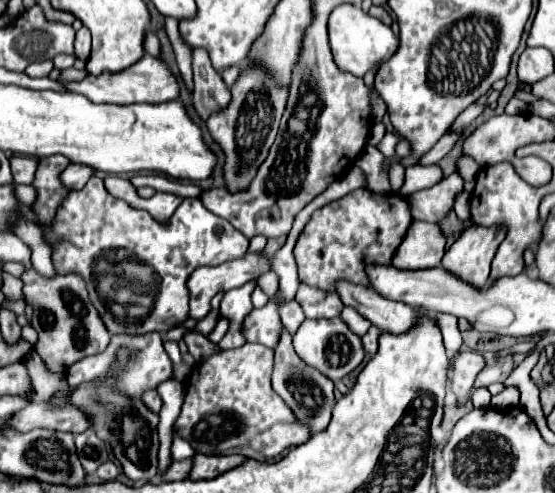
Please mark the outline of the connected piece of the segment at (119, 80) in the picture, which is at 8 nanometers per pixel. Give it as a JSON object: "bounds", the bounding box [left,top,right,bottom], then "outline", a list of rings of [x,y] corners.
{"bounds":[61,54,179,104],"outline":[[[145,54],[139,62],[133,66],[121,70],[121,72],[103,72],[99,76],[87,74],[81,82],[61,82],[61,86],[67,92],[77,92],[87,96],[91,102],[111,102],[111,104],[135,104],[135,102],[169,102],[179,96],[179,86],[175,76],[167,70],[163,62],[159,62],[155,56]]]}

